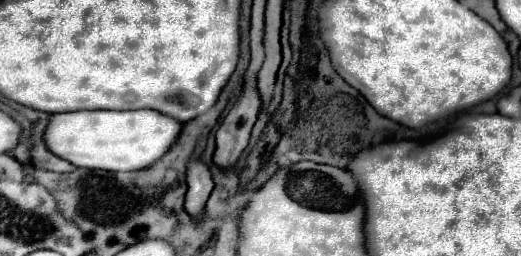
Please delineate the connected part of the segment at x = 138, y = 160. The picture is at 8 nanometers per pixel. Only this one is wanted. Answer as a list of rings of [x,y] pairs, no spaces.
[[[152,109],[140,111],[72,111],[50,115],[44,131],[46,147],[76,167],[104,171],[136,171],[152,165],[176,141],[180,123]]]

